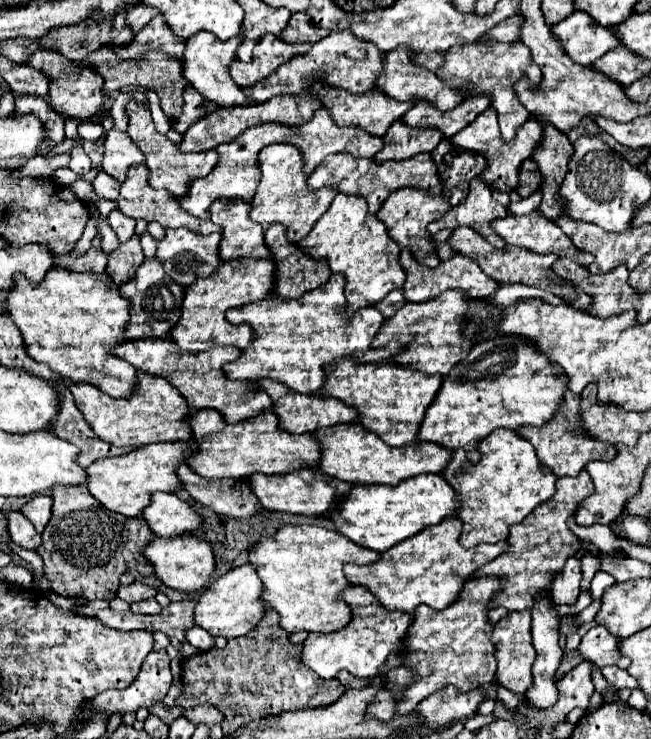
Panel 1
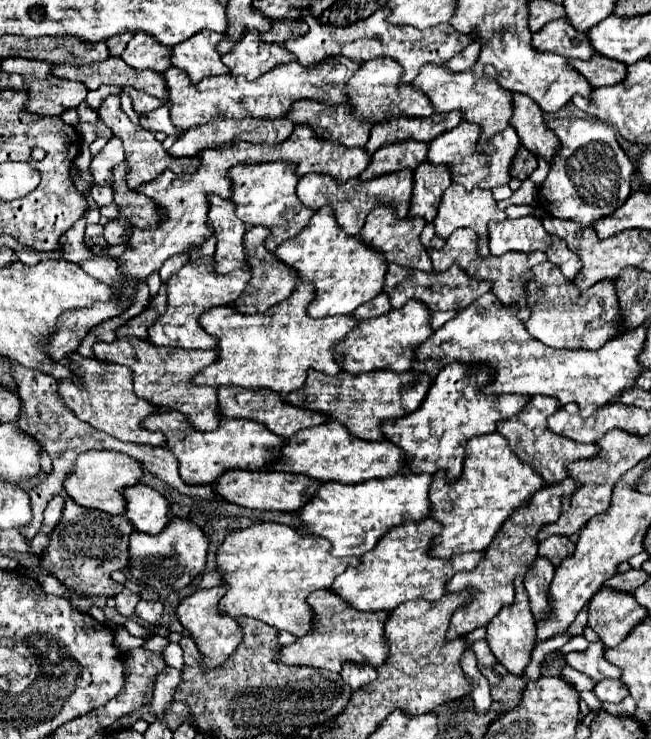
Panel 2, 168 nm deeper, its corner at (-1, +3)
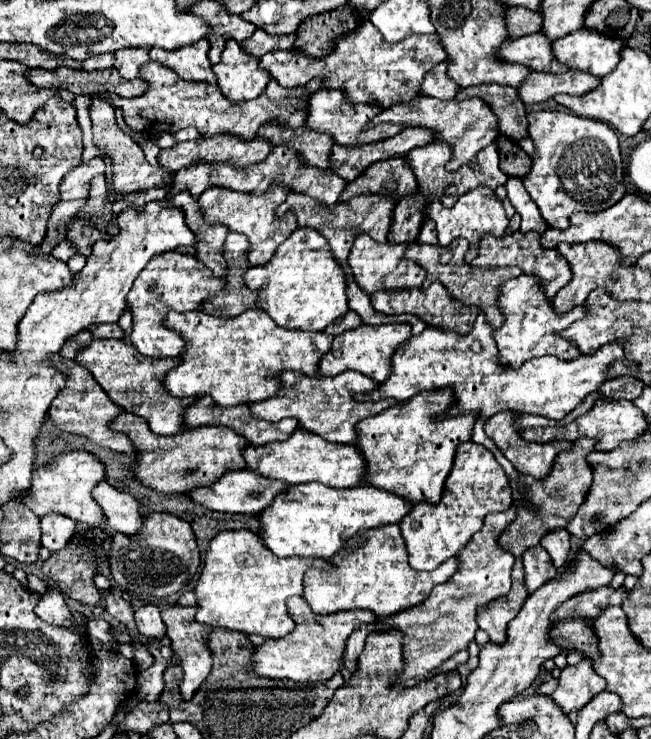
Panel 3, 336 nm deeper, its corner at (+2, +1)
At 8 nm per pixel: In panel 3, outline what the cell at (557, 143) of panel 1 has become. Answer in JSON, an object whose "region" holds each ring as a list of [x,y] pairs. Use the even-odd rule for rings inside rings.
{"region":[[[480,84],[472,88],[460,88],[454,96],[456,100],[480,98],[484,100],[498,118],[498,130],[510,140],[518,142],[526,136],[526,110],[520,98],[516,96],[516,88],[508,88],[502,84]]]}

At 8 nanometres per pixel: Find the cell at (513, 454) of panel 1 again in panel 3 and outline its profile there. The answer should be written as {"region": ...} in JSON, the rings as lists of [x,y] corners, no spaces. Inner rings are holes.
{"region":[[[472,440],[462,442],[456,450],[452,472],[444,482],[440,504],[414,504],[408,516],[398,524],[410,554],[410,566],[414,570],[434,570],[468,544],[472,534],[482,528],[486,514],[502,512],[510,504],[512,490],[508,478],[492,452]]]}

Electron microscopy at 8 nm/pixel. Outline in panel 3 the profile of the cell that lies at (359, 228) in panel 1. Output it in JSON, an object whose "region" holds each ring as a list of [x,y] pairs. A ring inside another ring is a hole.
{"region":[[[310,228],[294,230],[276,250],[272,260],[264,266],[248,268],[244,274],[244,286],[262,292],[256,300],[256,308],[268,312],[268,316],[282,328],[320,332],[332,320],[348,312],[344,272],[334,260],[328,242]]]}

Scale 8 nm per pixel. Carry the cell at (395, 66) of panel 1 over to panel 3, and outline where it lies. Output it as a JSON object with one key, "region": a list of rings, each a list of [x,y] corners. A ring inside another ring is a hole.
{"region":[[[318,90],[308,98],[308,106],[306,106],[306,128],[312,132],[324,132],[328,136],[332,136],[332,140],[340,146],[362,146],[362,144],[370,144],[370,142],[378,142],[384,138],[390,138],[394,134],[398,134],[402,128],[396,124],[376,124],[372,130],[368,128],[364,132],[366,126],[370,126],[372,118],[380,112],[380,108],[376,104],[348,104],[346,96],[342,96],[340,90]]]}

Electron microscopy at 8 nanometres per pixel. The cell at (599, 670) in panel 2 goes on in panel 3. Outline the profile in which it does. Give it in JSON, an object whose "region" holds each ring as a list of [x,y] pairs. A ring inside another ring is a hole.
{"region":[[[580,660],[576,666],[566,666],[558,678],[558,688],[552,692],[552,700],[562,708],[564,714],[572,710],[580,710],[586,706],[596,694],[606,688],[606,680],[602,680],[590,660]]]}

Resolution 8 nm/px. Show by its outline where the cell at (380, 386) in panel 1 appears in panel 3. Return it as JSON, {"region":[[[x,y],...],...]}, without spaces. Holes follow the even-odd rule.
{"region":[[[282,372],[278,376],[280,380],[280,392],[268,400],[252,402],[250,412],[256,418],[268,420],[268,422],[280,422],[282,418],[296,418],[302,428],[306,428],[312,434],[322,436],[328,442],[340,442],[340,444],[356,444],[356,424],[362,418],[376,416],[388,406],[396,404],[396,400],[378,400],[378,402],[356,402],[352,394],[356,392],[372,392],[378,384],[362,376],[358,372],[342,372],[338,376],[304,376],[300,372]]]}

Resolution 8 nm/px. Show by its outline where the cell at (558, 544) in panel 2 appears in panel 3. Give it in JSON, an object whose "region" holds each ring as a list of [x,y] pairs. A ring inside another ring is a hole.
{"region":[[[556,528],[556,532],[548,532],[548,536],[540,540],[540,544],[544,546],[544,550],[548,550],[556,568],[562,568],[566,564],[570,554],[570,534],[564,528]]]}

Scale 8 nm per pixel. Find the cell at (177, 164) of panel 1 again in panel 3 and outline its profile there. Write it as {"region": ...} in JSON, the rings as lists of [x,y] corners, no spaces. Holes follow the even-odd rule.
{"region":[[[92,98],[90,106],[90,120],[92,120],[92,132],[94,132],[94,146],[102,152],[102,156],[110,156],[112,160],[112,190],[118,194],[130,194],[136,190],[148,190],[148,188],[164,188],[166,184],[172,182],[172,176],[168,176],[168,170],[164,168],[154,168],[146,162],[144,152],[140,146],[126,136],[114,120],[114,108],[100,98]]]}

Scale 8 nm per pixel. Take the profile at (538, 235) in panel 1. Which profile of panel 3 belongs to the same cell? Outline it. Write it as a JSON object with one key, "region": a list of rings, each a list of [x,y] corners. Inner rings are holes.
{"region":[[[514,232],[514,234],[502,236],[502,238],[484,236],[482,242],[480,242],[480,258],[476,258],[472,264],[474,266],[484,266],[484,268],[490,268],[490,266],[518,266],[524,274],[530,274],[530,276],[538,278],[538,284],[540,284],[544,296],[550,296],[550,302],[554,300],[556,292],[570,282],[570,276],[572,276],[572,272],[568,268],[568,262],[564,258],[560,258],[556,250],[544,250],[540,246],[540,234],[536,234],[536,232],[528,232],[528,234]]]}

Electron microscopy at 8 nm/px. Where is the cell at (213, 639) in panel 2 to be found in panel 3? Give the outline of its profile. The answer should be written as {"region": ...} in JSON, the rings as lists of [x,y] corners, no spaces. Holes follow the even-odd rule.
{"region":[[[176,604],[162,612],[162,620],[166,624],[166,636],[172,642],[170,646],[172,646],[174,656],[180,660],[180,668],[182,668],[180,694],[182,694],[182,700],[186,700],[186,702],[194,696],[194,692],[206,680],[206,676],[210,674],[210,668],[212,668],[212,656],[208,650],[208,634],[212,632],[212,628],[198,624],[194,620],[194,612],[196,612],[196,608],[182,608]]]}

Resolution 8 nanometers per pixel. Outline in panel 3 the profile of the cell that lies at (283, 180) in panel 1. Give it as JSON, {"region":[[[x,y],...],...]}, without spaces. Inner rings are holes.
{"region":[[[208,188],[198,198],[198,204],[208,224],[222,224],[230,228],[232,232],[244,234],[250,242],[250,248],[248,248],[250,266],[262,266],[274,256],[276,248],[286,240],[286,236],[298,228],[296,216],[292,212],[286,212],[282,218],[276,216],[276,208],[286,200],[286,196],[288,196],[286,188],[270,188],[264,196],[252,196],[244,192],[226,190],[226,188]]]}

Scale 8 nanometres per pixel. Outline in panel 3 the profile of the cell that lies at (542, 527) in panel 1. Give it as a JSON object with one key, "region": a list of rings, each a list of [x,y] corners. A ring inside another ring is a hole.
{"region":[[[517,501],[504,512],[486,516],[484,528],[480,532],[476,532],[476,536],[472,536],[472,540],[460,550],[460,556],[456,556],[460,562],[456,574],[448,582],[436,586],[422,604],[418,604],[410,610],[398,612],[396,616],[378,620],[374,624],[360,626],[360,630],[352,632],[352,636],[346,642],[346,652],[340,660],[340,672],[342,672],[344,680],[348,680],[352,676],[352,672],[356,670],[356,662],[364,648],[366,636],[376,630],[400,630],[402,632],[402,636],[404,636],[402,642],[406,644],[406,678],[418,676],[418,674],[428,674],[434,666],[440,666],[452,654],[466,650],[468,642],[474,638],[474,634],[478,630],[478,624],[476,624],[478,606],[484,606],[490,600],[496,600],[510,590],[510,572],[514,566],[514,556],[510,552],[504,552],[498,546],[498,536],[516,518],[516,506],[522,505],[526,508],[534,508],[526,501]]]}

